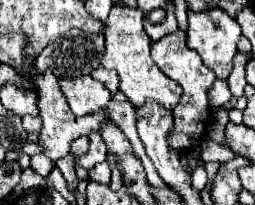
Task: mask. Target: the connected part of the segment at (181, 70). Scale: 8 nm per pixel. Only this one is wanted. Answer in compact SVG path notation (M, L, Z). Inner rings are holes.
M179 29L175 33L169 33L169 35L161 37L159 41L153 41L151 43L151 57L153 57L153 61L157 63L157 67L167 77L171 77L173 81L177 81L183 87L183 97L179 101L179 107L175 107L175 111L173 111L173 115L175 115L175 129L173 129L173 135L169 135L169 143L171 143L171 147L179 147L179 149L189 151L191 145L195 147L197 141L203 139L205 125L211 119L207 91L213 85L213 81L215 81L215 73L209 67L203 65L201 57L195 51L191 51L187 47L185 39L187 39L187 35ZM191 135L195 139L191 139Z

